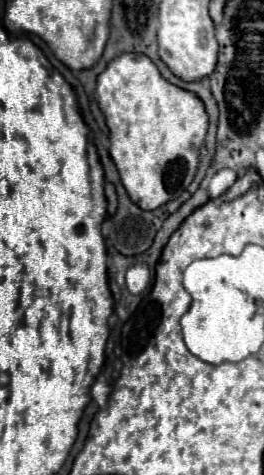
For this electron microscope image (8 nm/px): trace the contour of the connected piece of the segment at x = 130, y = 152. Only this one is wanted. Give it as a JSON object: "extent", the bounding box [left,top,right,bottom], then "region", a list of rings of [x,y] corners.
{"extent":[97,54,209,210],"region":[[[123,54],[115,58],[103,74],[99,74],[97,102],[109,128],[109,156],[119,172],[121,184],[125,186],[129,198],[143,210],[155,210],[165,202],[181,196],[181,192],[191,184],[197,172],[199,148],[205,140],[209,126],[203,102],[195,94],[163,80],[155,64],[143,54]]]}

